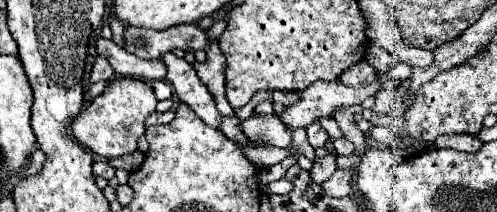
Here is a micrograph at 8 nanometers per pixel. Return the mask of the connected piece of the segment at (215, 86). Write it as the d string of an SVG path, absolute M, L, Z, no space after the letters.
M210 40L204 48L208 60L204 64L194 64L194 70L198 72L200 80L206 84L206 88L212 92L212 98L216 102L216 110L224 116L234 116L232 106L226 100L224 92L224 56L220 56L218 40Z

